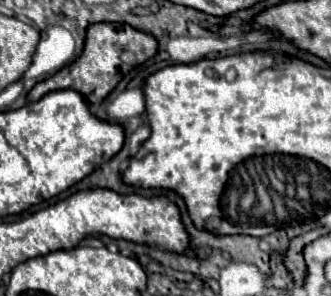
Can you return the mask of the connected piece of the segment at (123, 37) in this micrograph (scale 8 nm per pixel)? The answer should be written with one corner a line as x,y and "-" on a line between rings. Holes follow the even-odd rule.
96,23
86,29
86,41
80,57
72,61
70,65
62,67
58,73
52,77
36,83
26,99
28,101
38,101
42,95
50,91
60,91
60,89
74,89
78,91
90,105
98,105
120,81
124,73
128,73
136,63
146,61
156,53
158,45
156,39
148,33
142,33
130,25
120,25
120,23
-
122,57
122,59
120,59
-
120,61
122,61
122,71
120,71

